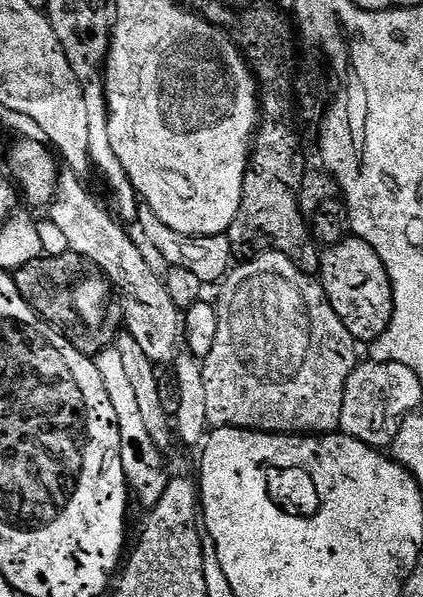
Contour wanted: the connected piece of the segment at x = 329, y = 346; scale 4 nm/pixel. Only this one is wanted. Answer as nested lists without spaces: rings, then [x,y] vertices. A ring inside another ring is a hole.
[[[266,251],[263,255],[256,255],[252,259],[239,262],[231,270],[221,284],[216,306],[218,308],[218,328],[212,349],[202,363],[204,373],[204,389],[208,408],[208,421],[211,428],[239,427],[245,431],[269,431],[275,435],[324,435],[337,432],[340,428],[340,409],[344,406],[344,385],[348,377],[354,372],[360,356],[354,352],[356,340],[344,329],[344,321],[336,317],[336,309],[328,301],[321,282],[313,275],[305,275],[284,253]]]

